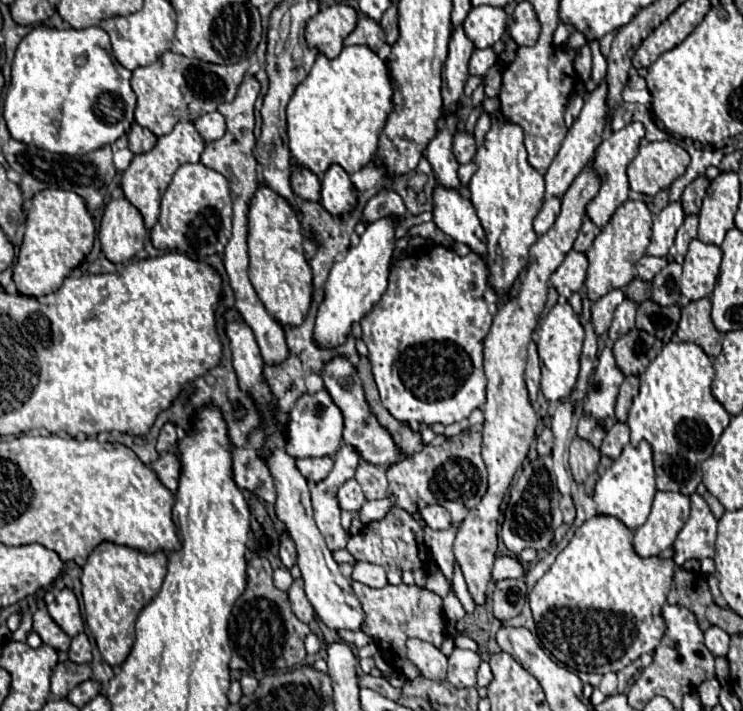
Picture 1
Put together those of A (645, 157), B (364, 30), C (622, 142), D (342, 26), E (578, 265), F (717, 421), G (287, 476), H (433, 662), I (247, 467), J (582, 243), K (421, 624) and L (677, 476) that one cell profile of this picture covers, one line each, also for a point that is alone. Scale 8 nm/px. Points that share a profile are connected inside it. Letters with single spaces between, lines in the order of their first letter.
A
B
C
D
E
F L
G
H
I
J
K

